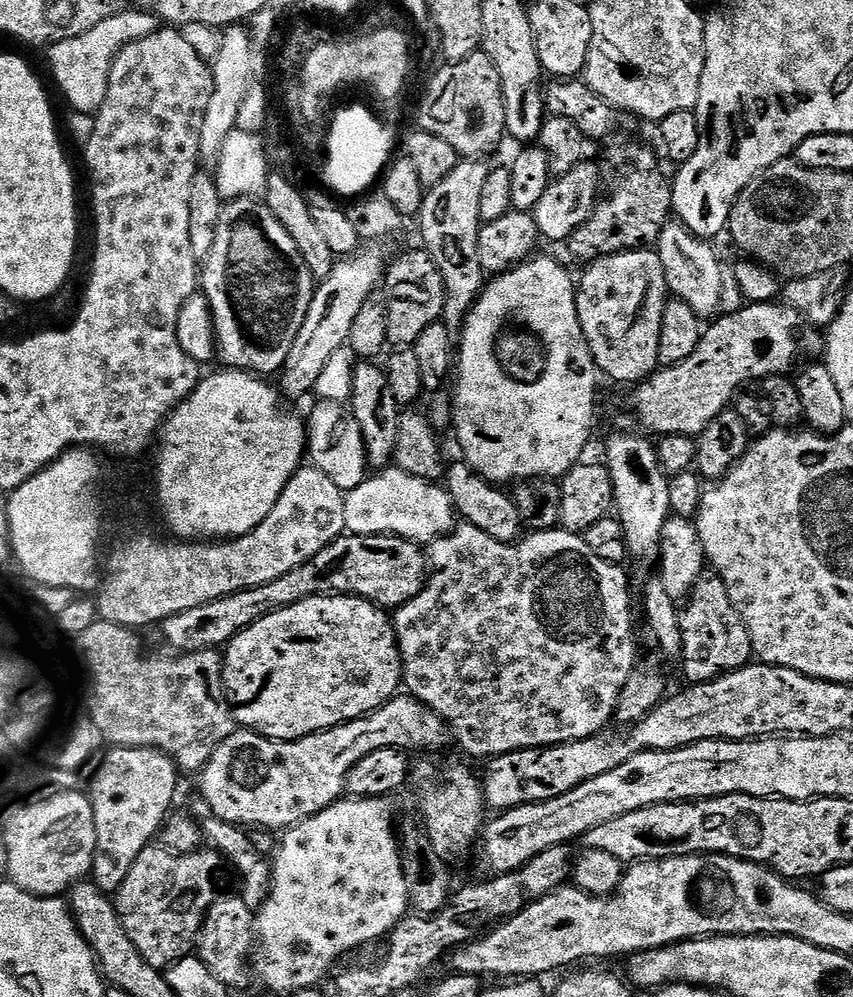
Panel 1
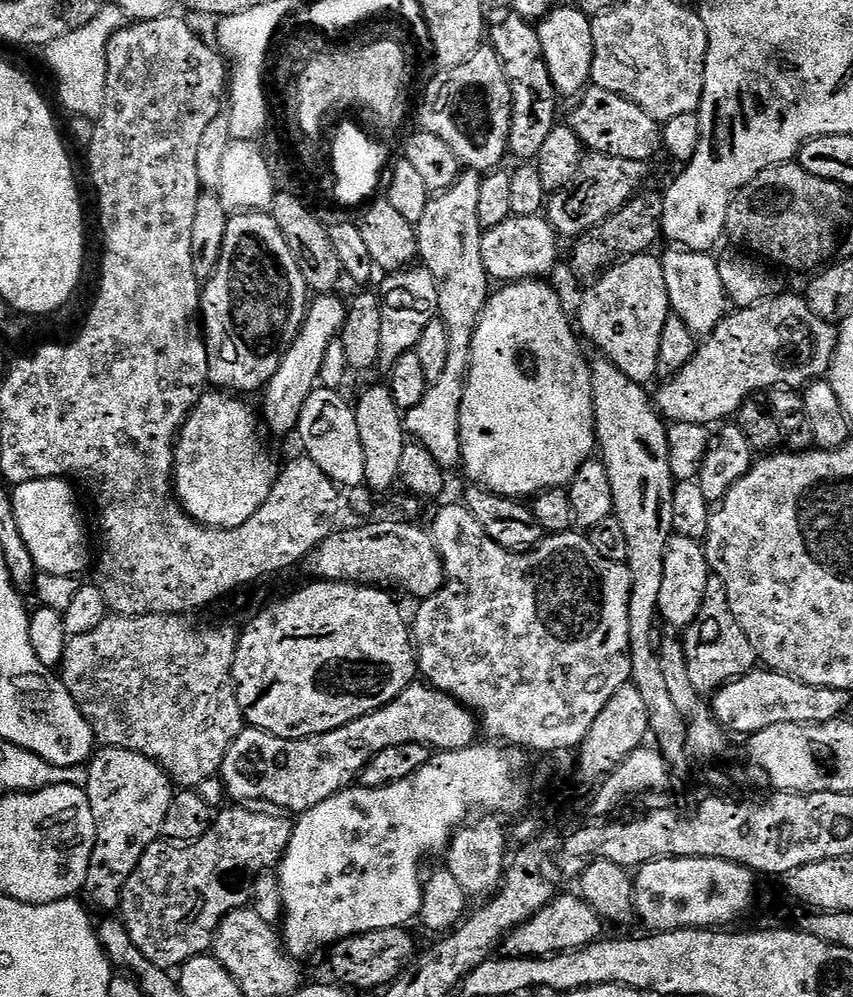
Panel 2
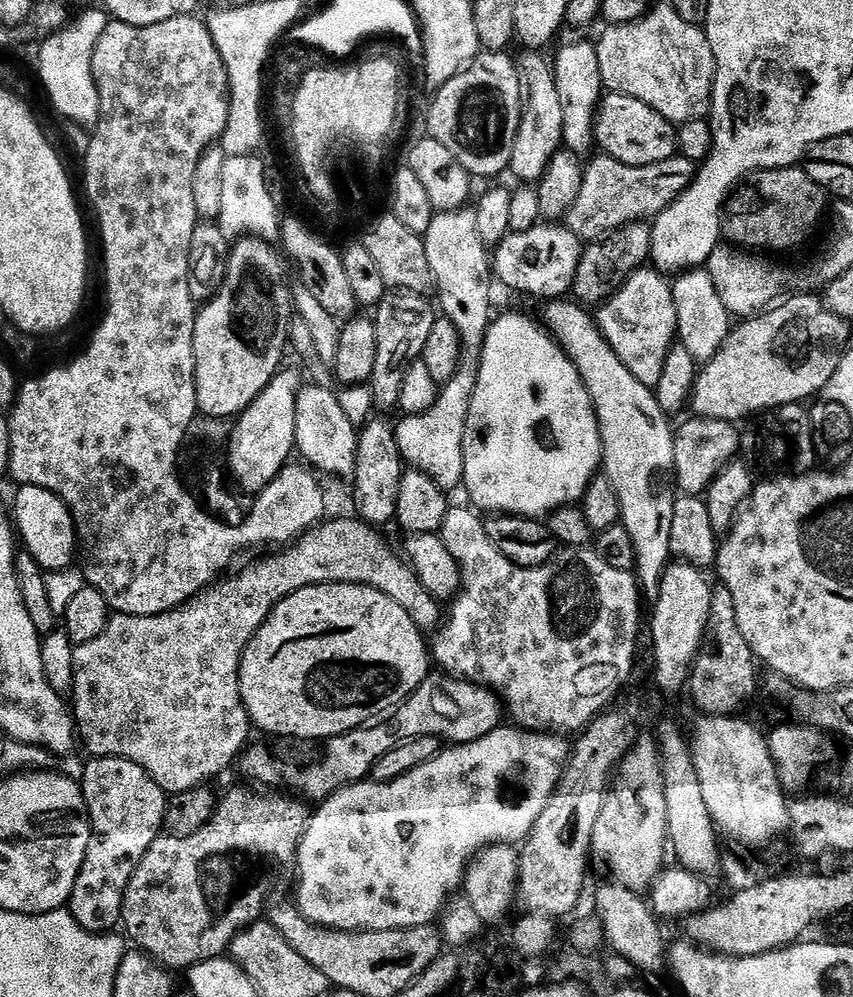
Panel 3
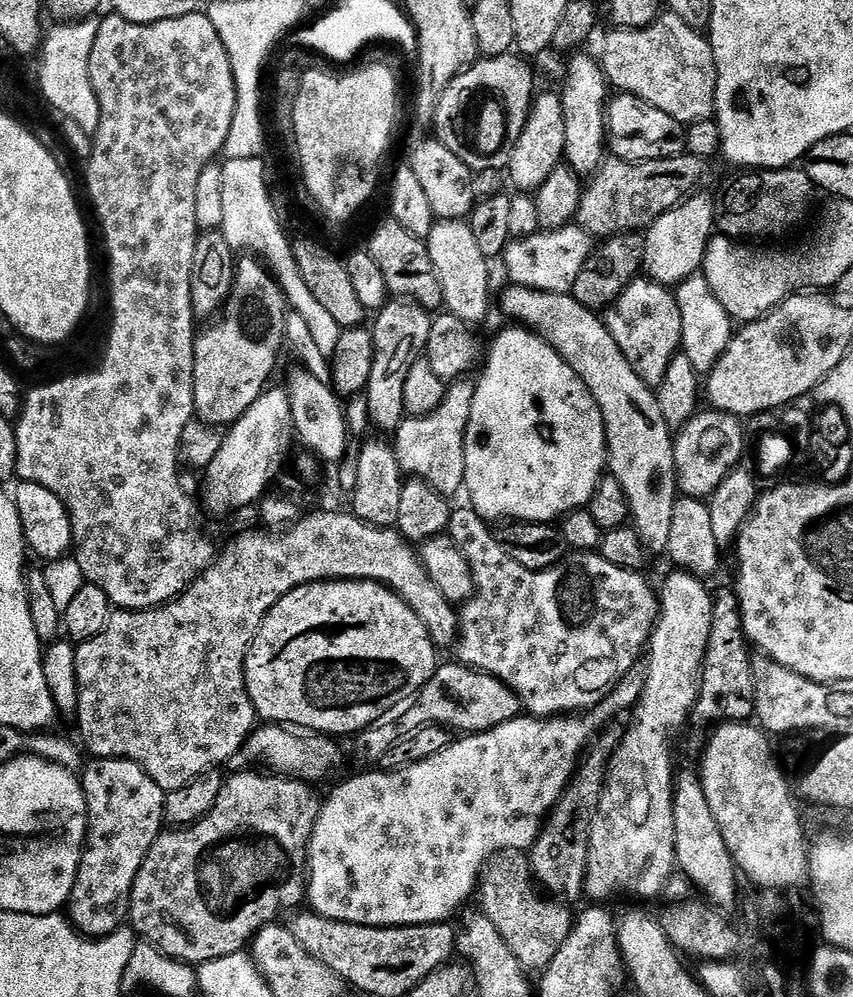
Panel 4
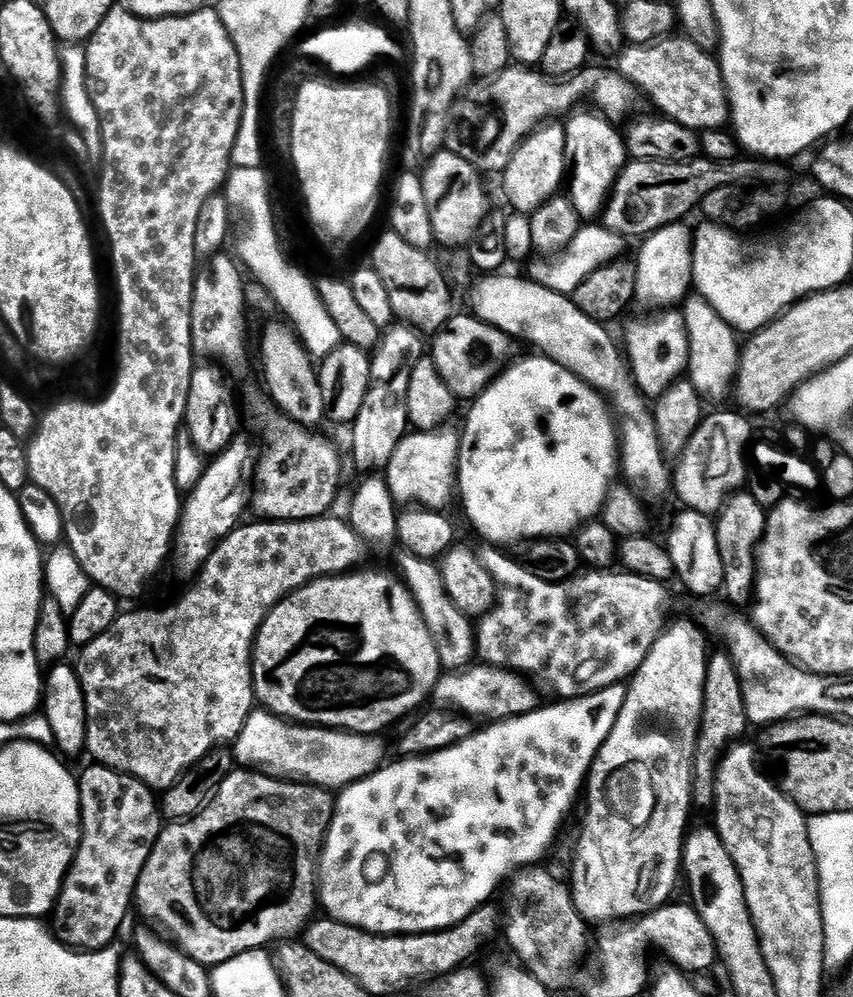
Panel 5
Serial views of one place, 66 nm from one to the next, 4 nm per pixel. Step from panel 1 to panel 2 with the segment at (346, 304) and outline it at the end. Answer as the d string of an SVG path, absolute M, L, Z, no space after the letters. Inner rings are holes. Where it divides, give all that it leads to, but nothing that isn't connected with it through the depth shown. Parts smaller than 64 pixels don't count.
M336 294L316 296L309 303L304 325L300 327L296 341L286 350L278 370L263 389L262 420L272 427L272 432L276 436L284 436L287 432L295 433L299 429L302 406L306 406L306 398L310 398L310 394L316 391L320 384L322 358L326 358L326 350L330 348L330 342L337 340L344 326L344 320L348 316L346 304L343 304L338 297L339 295Z

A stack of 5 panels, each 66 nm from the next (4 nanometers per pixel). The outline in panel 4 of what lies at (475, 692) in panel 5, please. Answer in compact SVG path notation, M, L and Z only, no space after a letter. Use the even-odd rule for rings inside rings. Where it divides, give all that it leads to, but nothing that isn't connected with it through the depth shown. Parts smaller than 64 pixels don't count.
M459 662L451 663L441 663L430 678L430 682L426 682L424 689L415 698L407 701L406 707L399 714L371 724L364 731L355 733L354 741L356 740L358 759L379 762L382 754L390 750L394 742L406 738L406 734L422 726L440 724L456 734L471 734L497 728L521 715L520 700L510 690L510 686L506 686L501 680L485 672L465 668Z

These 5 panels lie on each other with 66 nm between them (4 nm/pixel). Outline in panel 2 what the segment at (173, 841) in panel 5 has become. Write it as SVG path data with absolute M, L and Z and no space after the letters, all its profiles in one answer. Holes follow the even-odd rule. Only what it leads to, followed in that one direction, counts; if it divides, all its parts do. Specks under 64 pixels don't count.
M248 806L228 807L232 808L215 813L208 833L193 844L173 846L168 842L157 842L148 847L146 854L142 854L142 862L138 862L134 874L130 874L122 890L119 919L123 920L133 946L150 962L154 962L154 966L176 970L190 958L205 955L213 947L213 937L220 923L231 912L249 907L254 899L256 880L275 869L284 859L284 851L288 849L294 827L291 819L271 811L251 812Z

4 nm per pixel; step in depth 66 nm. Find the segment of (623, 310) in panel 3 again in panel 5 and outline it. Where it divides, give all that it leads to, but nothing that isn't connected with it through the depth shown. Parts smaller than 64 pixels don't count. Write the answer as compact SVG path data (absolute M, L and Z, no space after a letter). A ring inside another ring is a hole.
M658 310L645 320L632 320L624 328L622 344L636 385L645 398L659 398L688 366L688 331L680 310Z

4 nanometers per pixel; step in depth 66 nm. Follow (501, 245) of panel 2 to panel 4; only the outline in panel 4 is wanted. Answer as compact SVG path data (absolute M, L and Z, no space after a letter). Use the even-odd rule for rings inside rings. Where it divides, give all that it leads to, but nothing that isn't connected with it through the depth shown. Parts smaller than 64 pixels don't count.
M566 224L555 229L540 230L525 238L511 239L504 249L502 263L513 285L567 295L571 293L582 266L591 256L593 242L593 237L580 225Z

